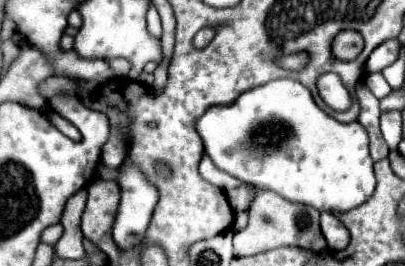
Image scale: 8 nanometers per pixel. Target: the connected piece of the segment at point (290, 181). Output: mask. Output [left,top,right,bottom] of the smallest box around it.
[195,79,375,211]

